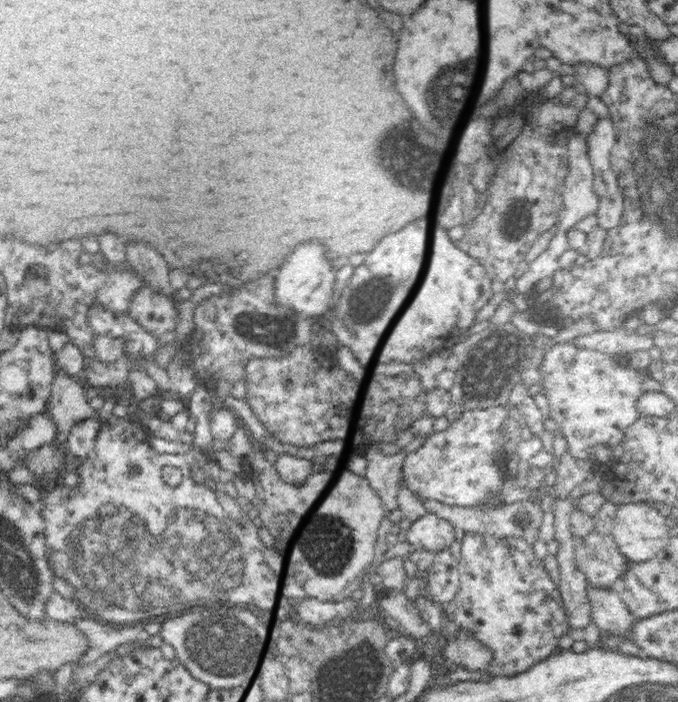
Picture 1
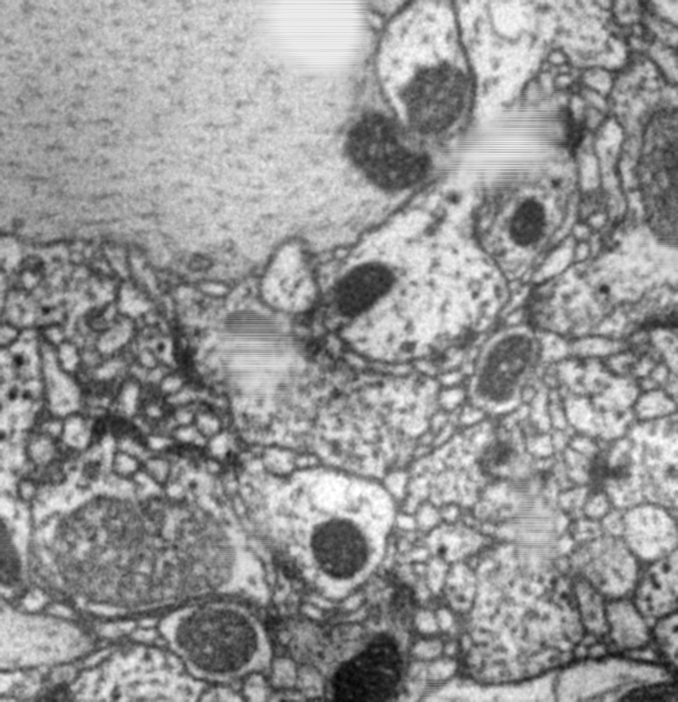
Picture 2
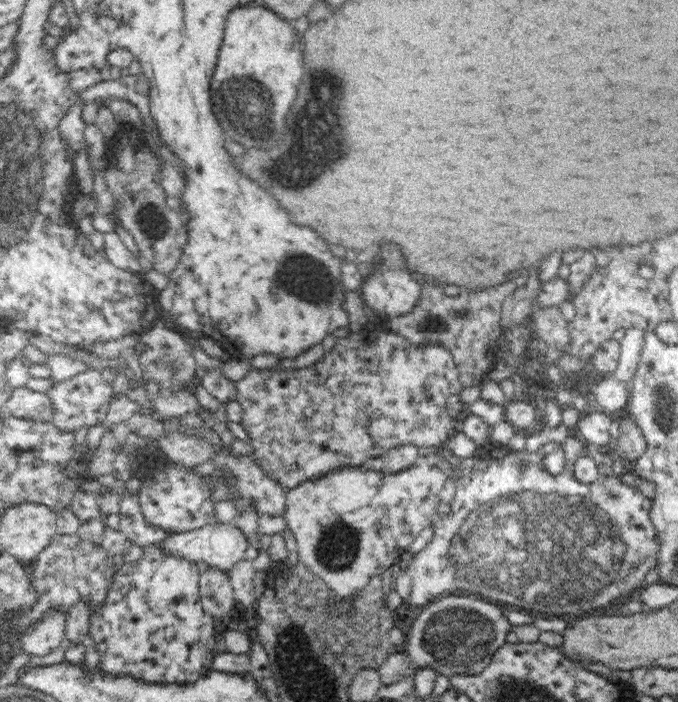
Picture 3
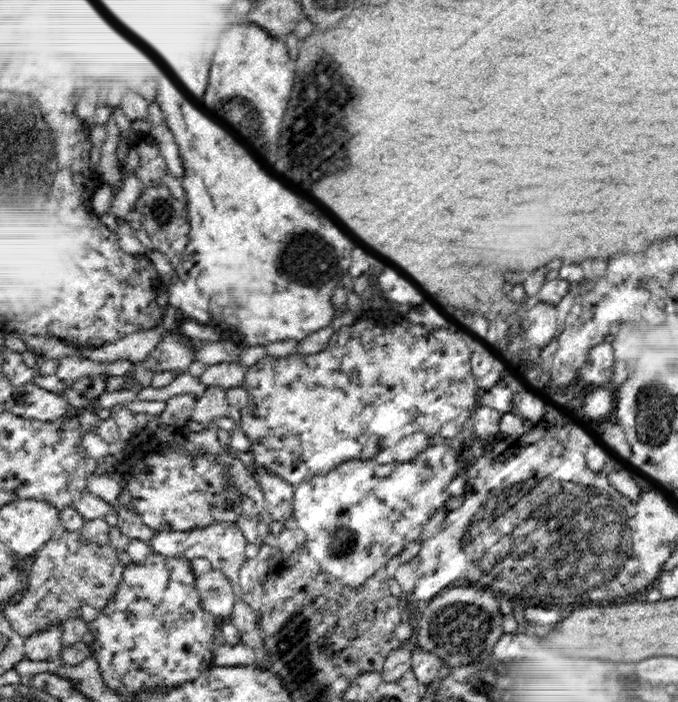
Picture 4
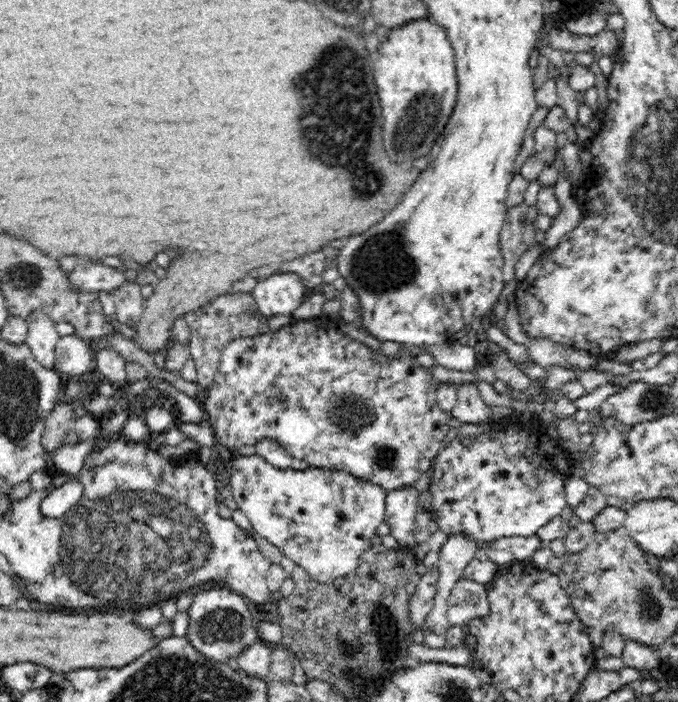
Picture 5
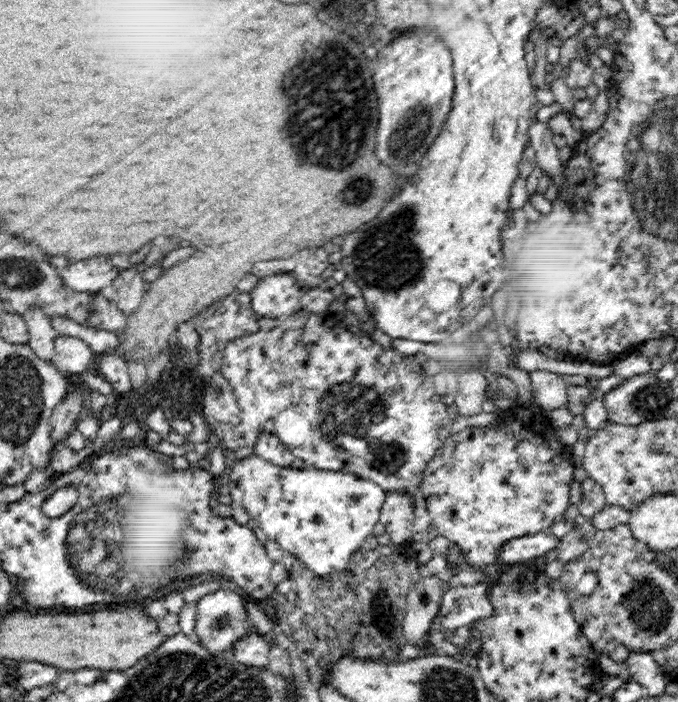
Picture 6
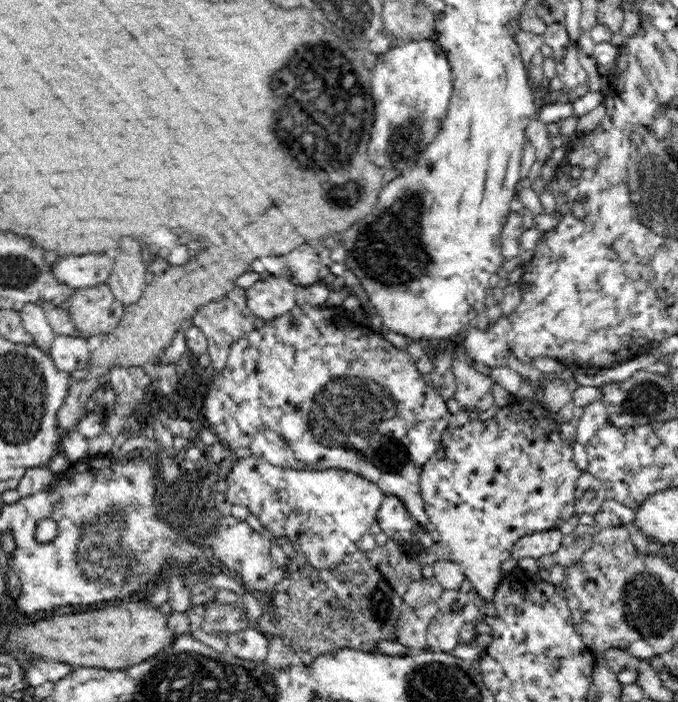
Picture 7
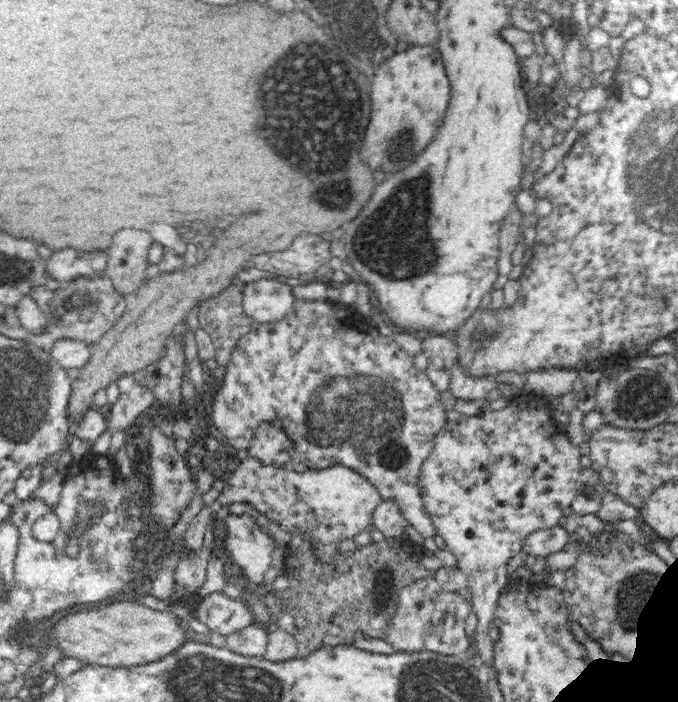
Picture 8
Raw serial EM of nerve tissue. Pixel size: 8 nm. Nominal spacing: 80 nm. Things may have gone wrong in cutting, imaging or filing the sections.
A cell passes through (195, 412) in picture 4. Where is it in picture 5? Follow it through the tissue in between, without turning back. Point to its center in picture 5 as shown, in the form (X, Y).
(471, 408)

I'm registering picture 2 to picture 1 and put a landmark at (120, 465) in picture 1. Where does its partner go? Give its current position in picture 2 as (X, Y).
(110, 462)

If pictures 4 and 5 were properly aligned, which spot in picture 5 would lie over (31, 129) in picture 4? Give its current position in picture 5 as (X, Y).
(653, 137)

